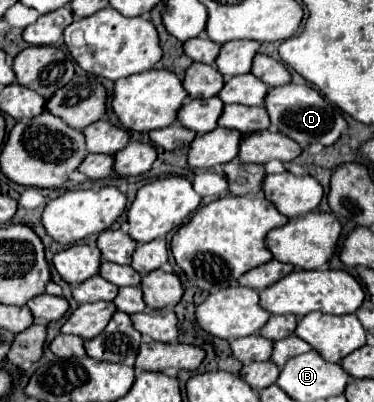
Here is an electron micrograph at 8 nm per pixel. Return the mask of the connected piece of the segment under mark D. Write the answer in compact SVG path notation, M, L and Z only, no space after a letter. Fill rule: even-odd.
M296 84L276 86L268 90L264 108L270 116L270 122L278 128L278 132L300 144L320 142L324 146L332 146L340 138L340 132L346 128L340 110L332 102L328 102L320 92L316 92L312 86L296 86Z

